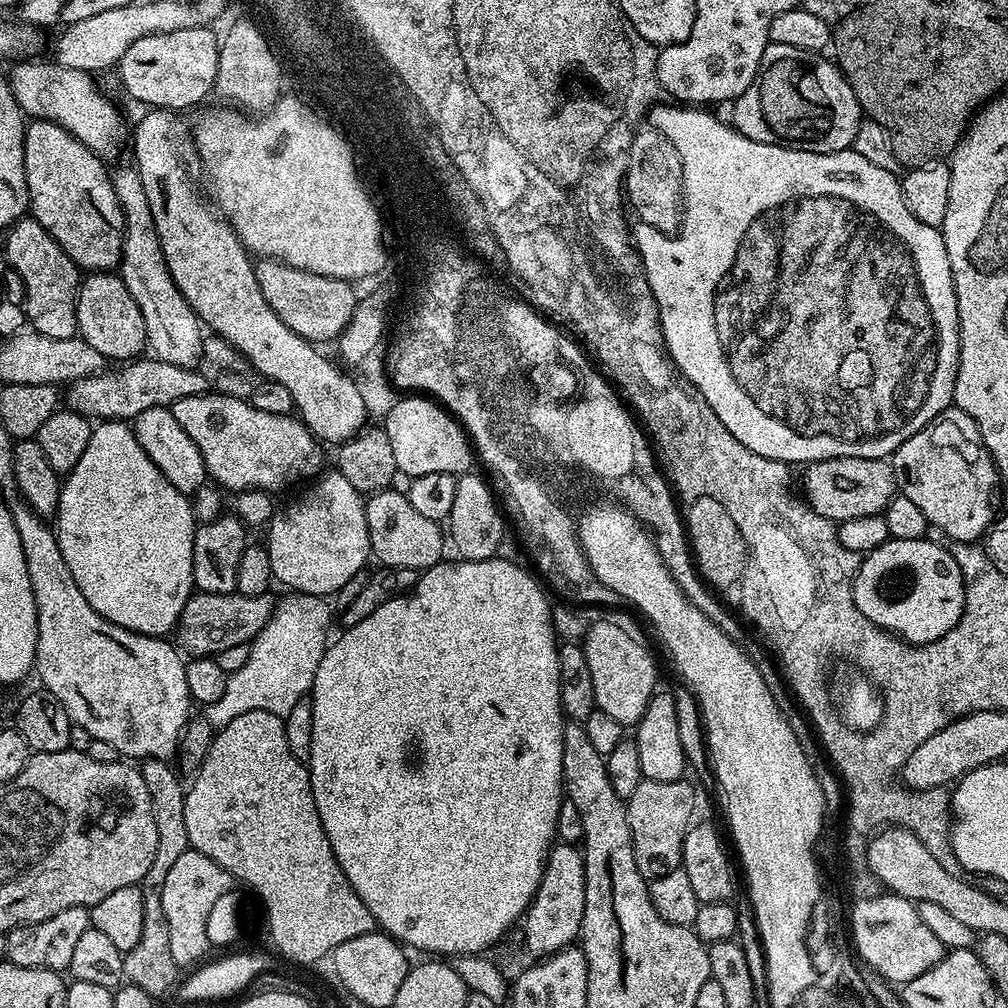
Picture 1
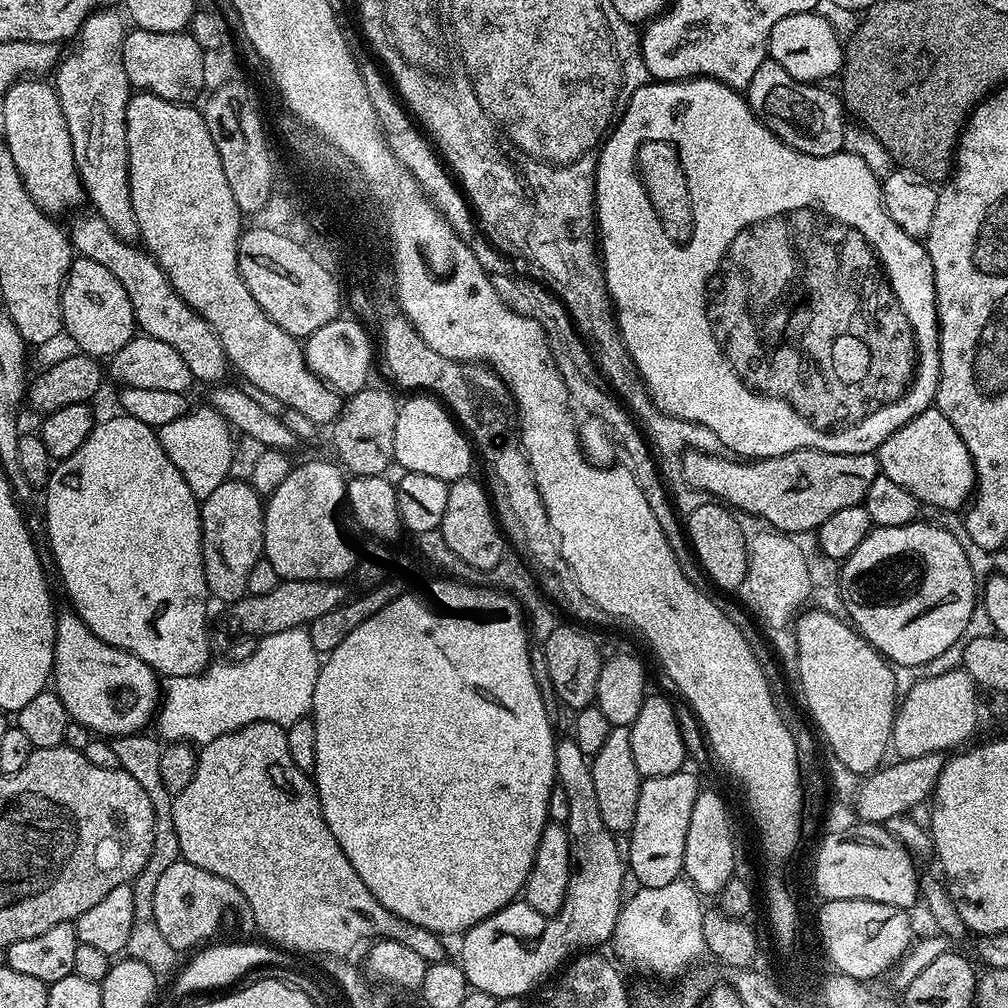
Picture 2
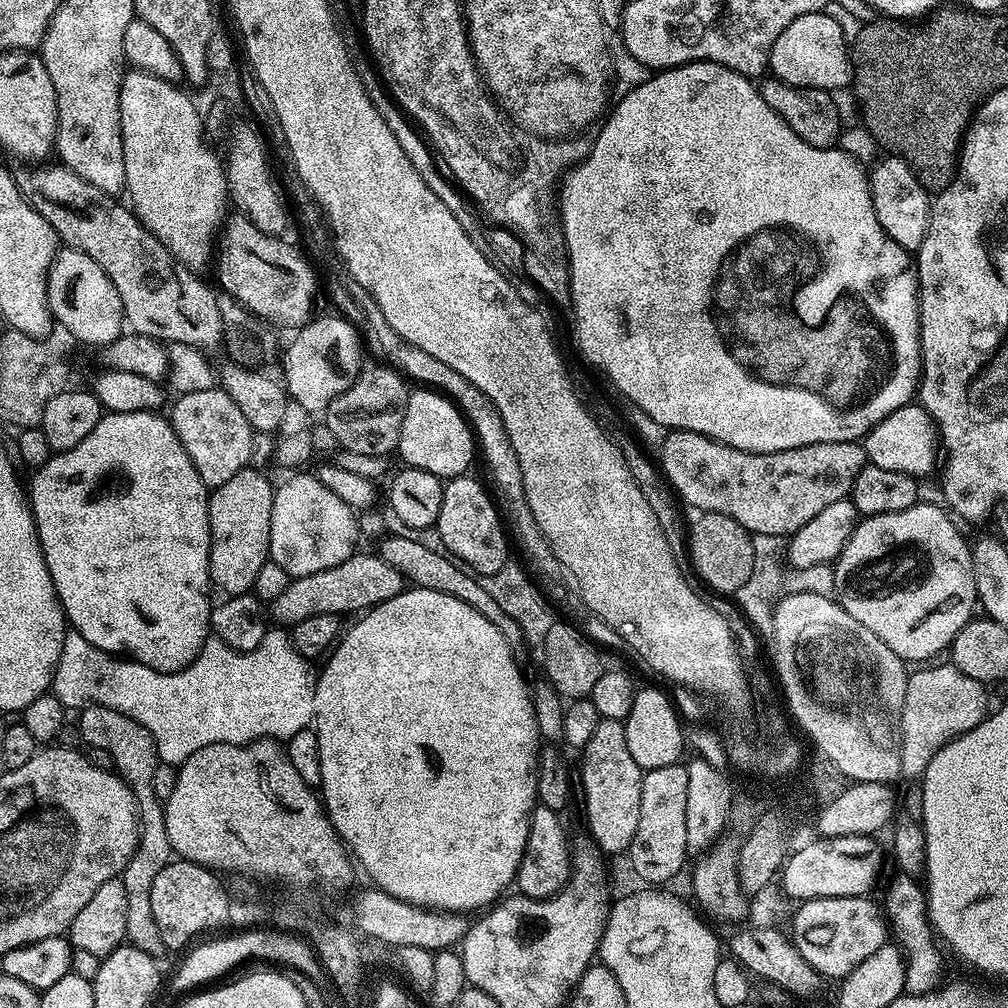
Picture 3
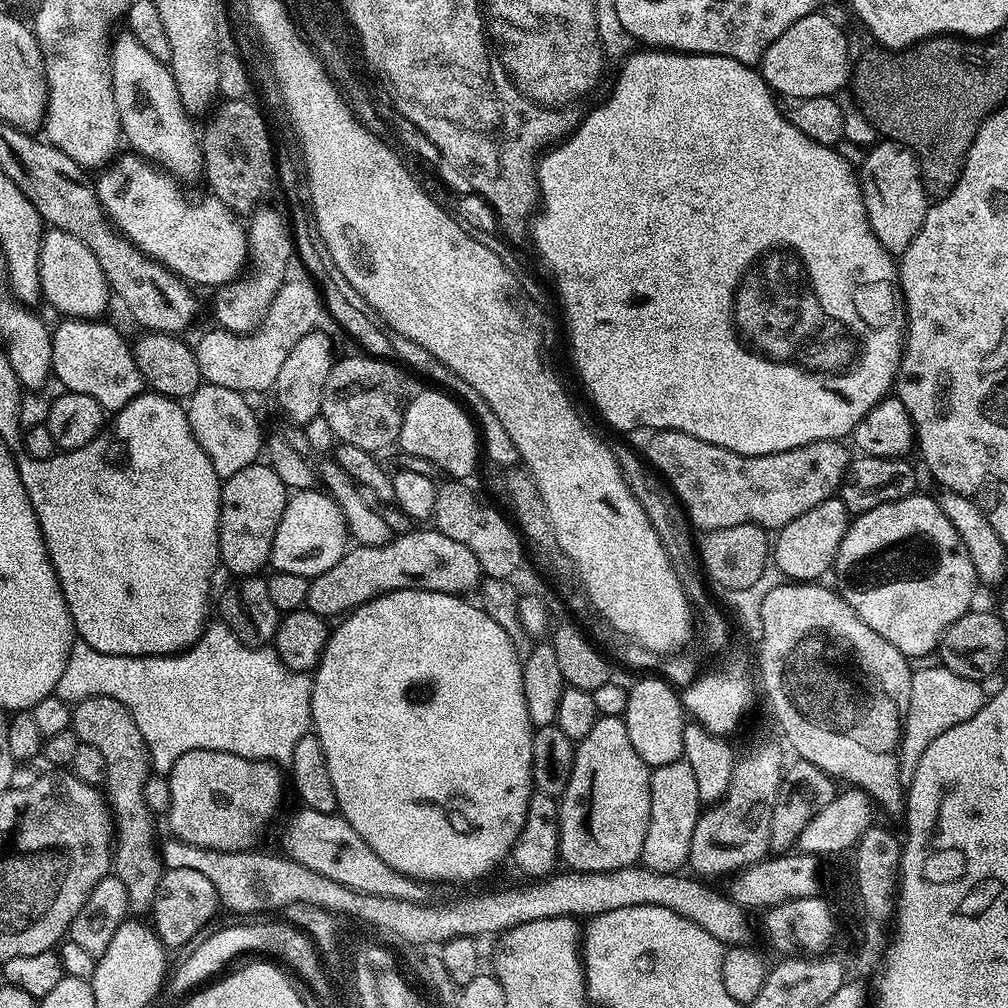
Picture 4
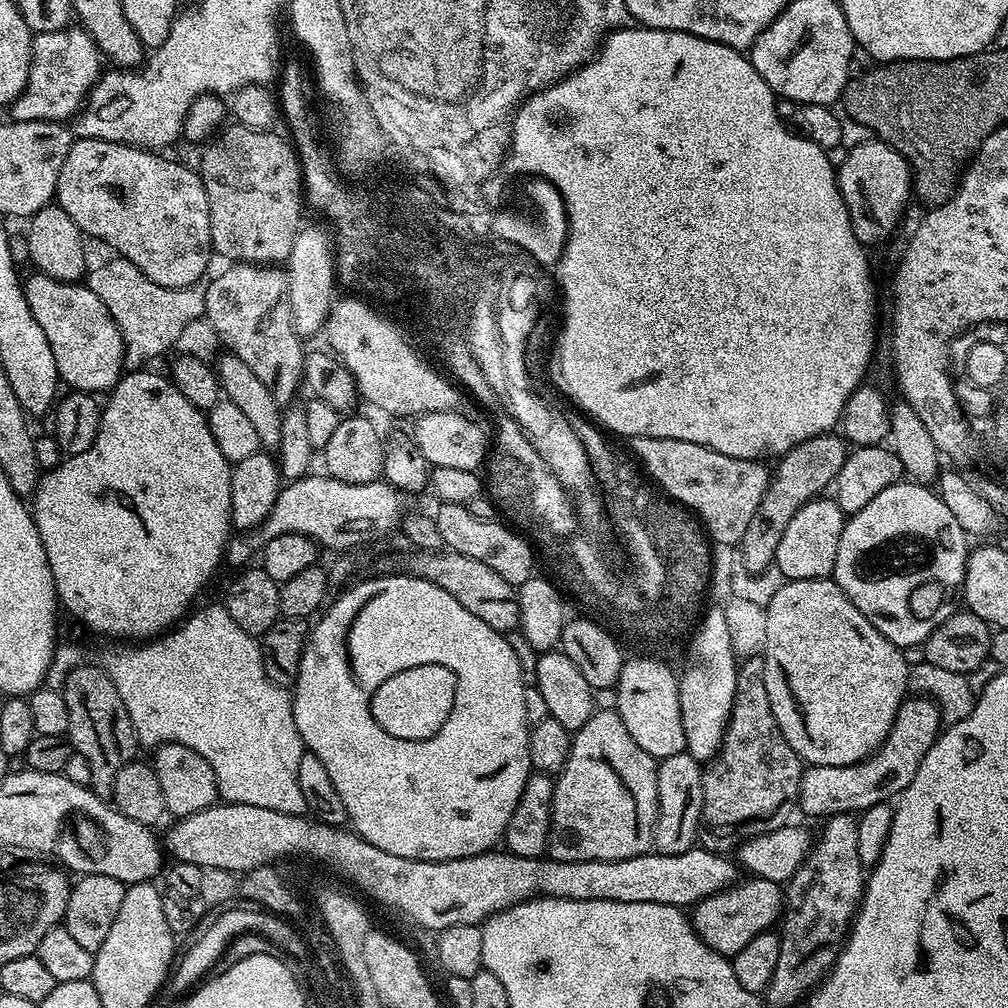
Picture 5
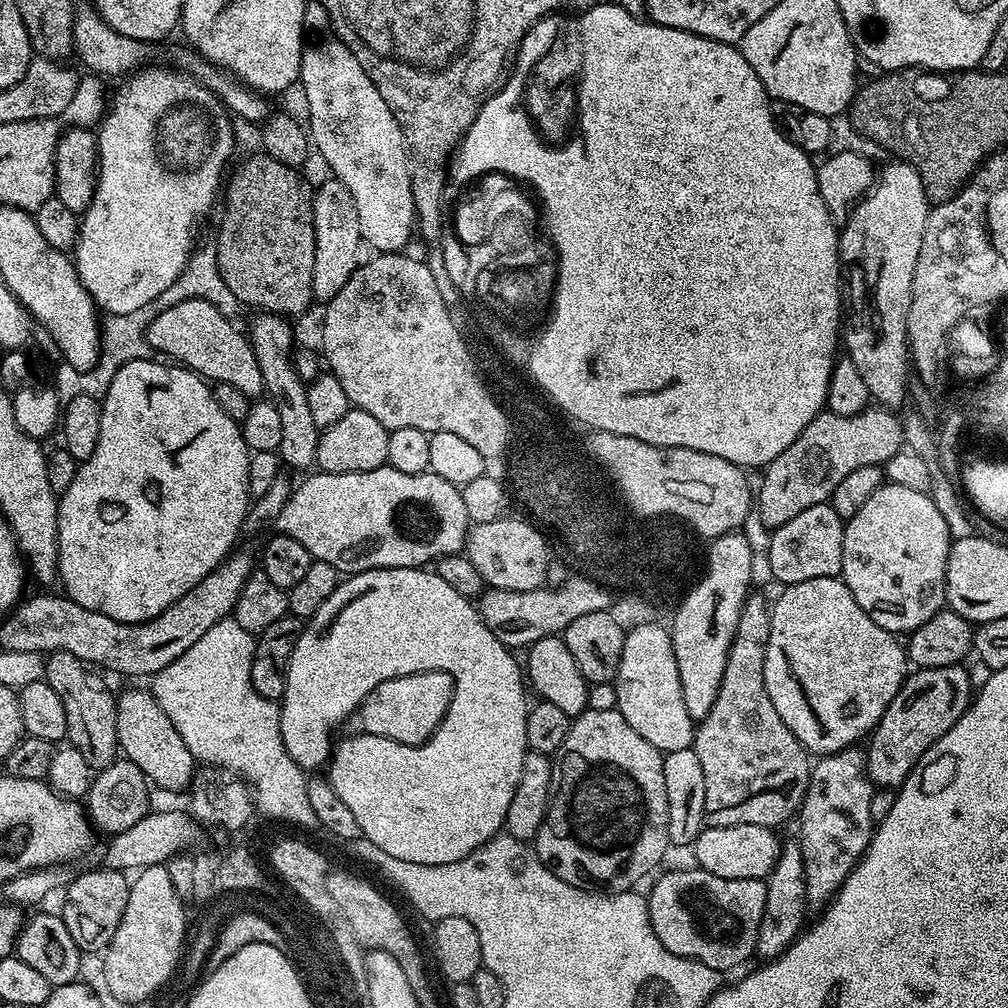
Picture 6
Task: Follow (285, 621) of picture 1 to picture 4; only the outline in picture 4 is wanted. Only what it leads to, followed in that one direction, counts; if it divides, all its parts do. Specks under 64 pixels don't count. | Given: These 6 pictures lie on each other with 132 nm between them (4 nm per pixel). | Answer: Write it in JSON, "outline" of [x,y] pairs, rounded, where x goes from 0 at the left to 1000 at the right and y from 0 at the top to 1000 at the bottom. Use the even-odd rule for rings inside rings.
{"outline":[[[215,617],[215,619],[207,618],[193,639],[169,651],[110,651],[93,645],[93,641],[76,637],[69,645],[69,653],[65,653],[65,665],[62,665],[62,673],[58,673],[58,681],[54,689],[72,700],[84,694],[86,690],[108,690],[121,696],[121,700],[125,700],[125,704],[129,704],[129,712],[133,712],[133,716],[137,716],[137,724],[141,724],[141,732],[147,741],[150,765],[155,768],[166,768],[173,760],[173,756],[188,744],[220,744],[228,748],[236,748],[245,754],[269,755],[275,760],[285,759],[292,748],[292,740],[296,736],[296,732],[307,729],[310,722],[310,676],[311,672],[305,667],[289,667],[274,652],[273,646],[269,642],[248,643],[226,624],[225,619]]]}

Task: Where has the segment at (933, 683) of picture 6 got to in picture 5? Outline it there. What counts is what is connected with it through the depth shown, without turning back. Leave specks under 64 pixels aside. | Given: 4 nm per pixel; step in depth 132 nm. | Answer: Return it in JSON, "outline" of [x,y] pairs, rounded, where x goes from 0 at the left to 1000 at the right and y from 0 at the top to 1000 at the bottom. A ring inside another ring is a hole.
{"outline":[[[902,689],[893,697],[883,728],[865,749],[843,760],[808,758],[799,761],[794,777],[793,805],[798,805],[802,810],[820,812],[834,808],[852,808],[863,800],[888,795],[899,784],[899,780],[907,776],[907,768],[911,768],[915,752],[923,748],[923,740],[927,740],[934,725],[935,713],[929,695],[921,689]]]}

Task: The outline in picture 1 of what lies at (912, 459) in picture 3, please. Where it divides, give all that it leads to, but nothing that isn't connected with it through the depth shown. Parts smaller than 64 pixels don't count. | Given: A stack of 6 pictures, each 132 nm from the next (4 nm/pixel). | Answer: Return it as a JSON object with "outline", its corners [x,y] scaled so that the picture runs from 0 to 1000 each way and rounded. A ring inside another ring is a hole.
{"outline":[[[941,403],[938,407],[935,407],[918,425],[911,427],[911,431],[907,431],[902,437],[895,438],[895,442],[889,444],[883,453],[883,459],[885,465],[889,468],[889,482],[892,491],[903,494],[903,498],[908,498],[911,501],[911,506],[915,506],[915,510],[919,510],[922,521],[926,525],[934,524],[940,536],[953,536],[955,540],[962,540],[971,537],[979,529],[980,525],[984,523],[986,519],[986,508],[984,512],[984,487],[990,484],[990,469],[988,459],[984,457],[984,451],[980,448],[980,443],[974,438],[970,423],[966,419],[966,415],[962,415],[962,411],[958,411],[954,406],[947,403]]]}

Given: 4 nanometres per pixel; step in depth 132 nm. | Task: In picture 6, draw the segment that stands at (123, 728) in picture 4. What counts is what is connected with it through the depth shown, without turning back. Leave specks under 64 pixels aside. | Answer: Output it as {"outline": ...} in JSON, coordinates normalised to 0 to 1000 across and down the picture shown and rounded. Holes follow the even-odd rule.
{"outline":[[[64,647],[47,648],[44,674],[62,692],[62,700],[65,700],[65,720],[67,721],[66,737],[85,752],[85,756],[93,764],[110,758],[117,750],[115,736],[115,690],[95,671],[90,671],[88,660],[82,659],[73,649]]]}

